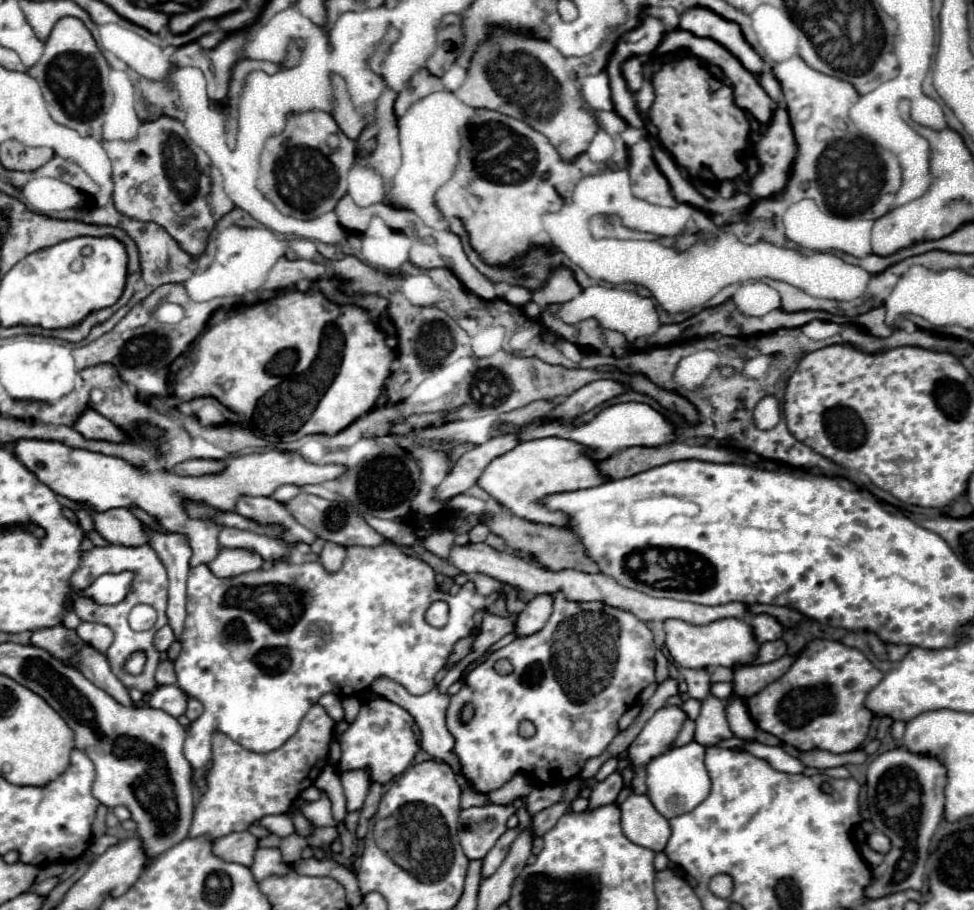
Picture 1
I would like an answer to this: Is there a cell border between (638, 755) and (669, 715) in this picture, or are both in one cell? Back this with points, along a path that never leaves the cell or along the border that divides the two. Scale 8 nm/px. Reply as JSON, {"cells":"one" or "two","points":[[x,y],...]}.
{"cells":"one","points":[[649,748]]}

